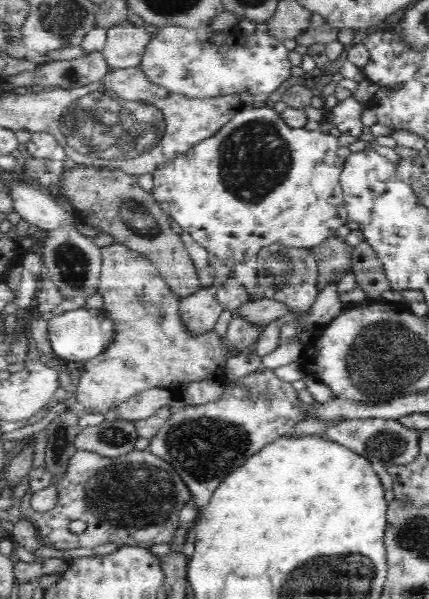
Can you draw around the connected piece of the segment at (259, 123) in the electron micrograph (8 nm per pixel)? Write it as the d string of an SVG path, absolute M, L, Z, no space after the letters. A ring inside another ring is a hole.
M247 104L242 111L237 113L233 119L229 120L214 136L195 144L189 151L182 153L181 156L174 157L169 163L163 164L153 171L154 188L151 194L161 210L177 222L183 232L190 234L195 242L207 250L209 255L208 266L218 268L222 265L233 269L235 265L245 264L249 258L258 255L259 251L274 244L283 245L289 249L311 249L315 245L323 244L323 241L330 240L336 236L336 231L342 225L346 225L348 212L344 207L344 196L340 185L340 173L342 172L345 160L339 158L338 137L331 134L319 132L319 130L307 130L305 128L289 127L280 113L270 106L254 107Z

